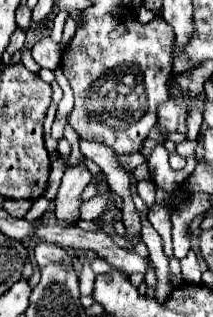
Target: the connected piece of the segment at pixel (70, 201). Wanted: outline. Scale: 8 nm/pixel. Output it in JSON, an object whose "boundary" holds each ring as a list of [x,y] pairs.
{"boundary":[[[84,159],[76,165],[68,165],[62,185],[60,185],[60,191],[58,191],[58,197],[56,197],[56,203],[54,203],[54,215],[58,221],[70,223],[70,225],[78,223],[78,215],[80,215],[78,213],[78,207],[80,207],[78,199],[80,199],[82,189],[90,181],[92,181],[92,173],[88,171]]]}

